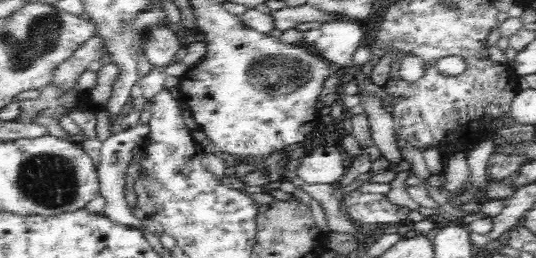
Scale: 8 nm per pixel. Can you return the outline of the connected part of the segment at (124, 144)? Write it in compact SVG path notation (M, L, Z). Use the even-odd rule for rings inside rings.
M138 123L131 130L123 130L112 134L109 139L103 142L97 165L100 191L102 197L106 200L103 215L106 216L106 219L110 219L114 225L121 225L123 228L135 229L143 233L146 239L150 239L153 233L146 229L144 221L140 221L138 217L134 217L132 209L128 206L128 202L126 202L126 192L124 192L124 189L128 177L126 169L128 169L128 165L131 163L133 150L135 147L141 146L146 142L148 133L148 126Z

